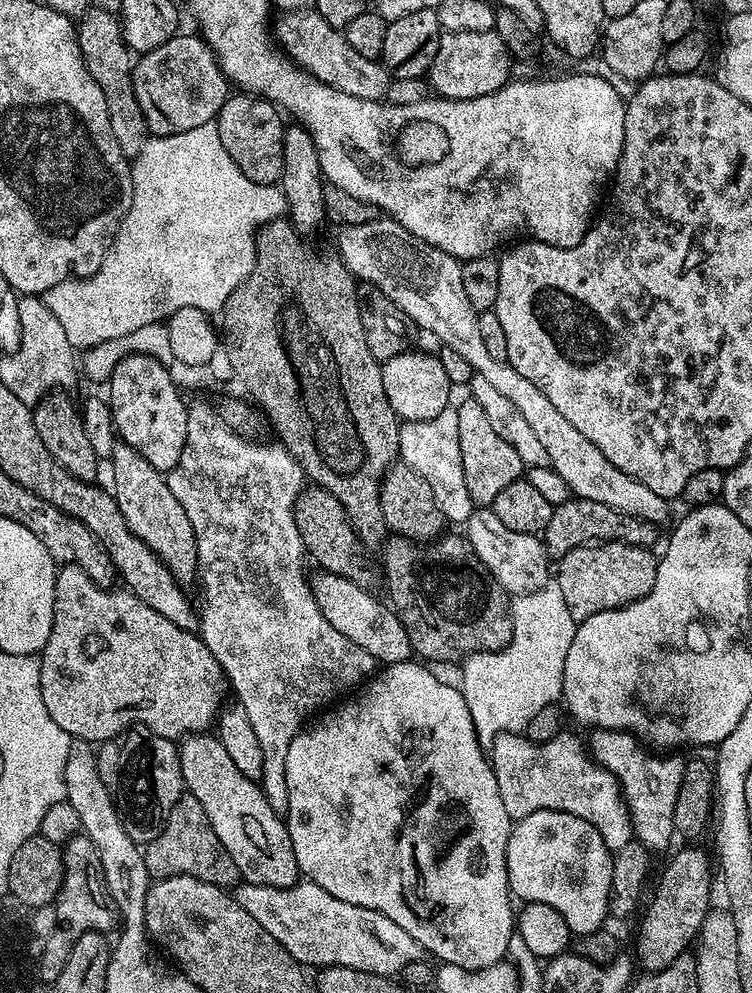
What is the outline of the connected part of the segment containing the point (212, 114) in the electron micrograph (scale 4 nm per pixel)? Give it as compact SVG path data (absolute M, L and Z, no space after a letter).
M177 34L166 42L162 42L162 46L143 53L135 61L132 81L138 106L142 108L146 126L152 136L182 134L186 130L194 130L194 126L213 123L230 95L230 81L225 78L224 71L220 68L216 55L212 53L211 46L199 34L193 34L193 36Z

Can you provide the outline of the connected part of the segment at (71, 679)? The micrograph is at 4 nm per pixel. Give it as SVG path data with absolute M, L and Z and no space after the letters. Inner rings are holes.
M77 564L63 565L56 573L54 622L50 626L50 638L46 642L44 651L39 653L38 656L40 662L40 693L50 718L54 718L54 722L58 722L58 726L62 726L62 730L66 730L68 736L89 742L106 741L111 736L116 736L119 732L133 726L148 728L154 734L173 742L193 734L207 733L215 725L222 707L222 701L220 701L220 680L222 684L220 663L214 658L214 654L210 654L210 650L204 645L203 640L196 632L187 632L182 630L182 626L174 626L174 622L170 622L170 618L158 614L158 610L150 610L150 606L146 606L146 602L138 599L133 592L127 590L115 592L114 589L115 587L112 586L95 584Z

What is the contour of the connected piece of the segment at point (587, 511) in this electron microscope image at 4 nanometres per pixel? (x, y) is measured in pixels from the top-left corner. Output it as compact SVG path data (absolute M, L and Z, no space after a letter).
M569 498L564 504L553 507L552 517L548 525L544 527L542 539L549 557L559 558L570 554L570 550L581 548L584 544L597 542L633 544L639 548L651 549L652 543L656 540L656 532L658 532L657 525L646 522L642 518L634 518L630 514L622 514L614 510L614 506Z

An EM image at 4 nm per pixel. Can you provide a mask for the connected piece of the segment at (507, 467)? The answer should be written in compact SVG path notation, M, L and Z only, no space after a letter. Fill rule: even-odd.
M464 398L461 404L455 405L458 414L458 446L462 449L462 474L466 474L466 490L473 505L490 506L498 498L501 490L506 490L510 482L525 475L526 465L518 458L518 450L505 442L494 430L486 410L478 406L471 398Z

